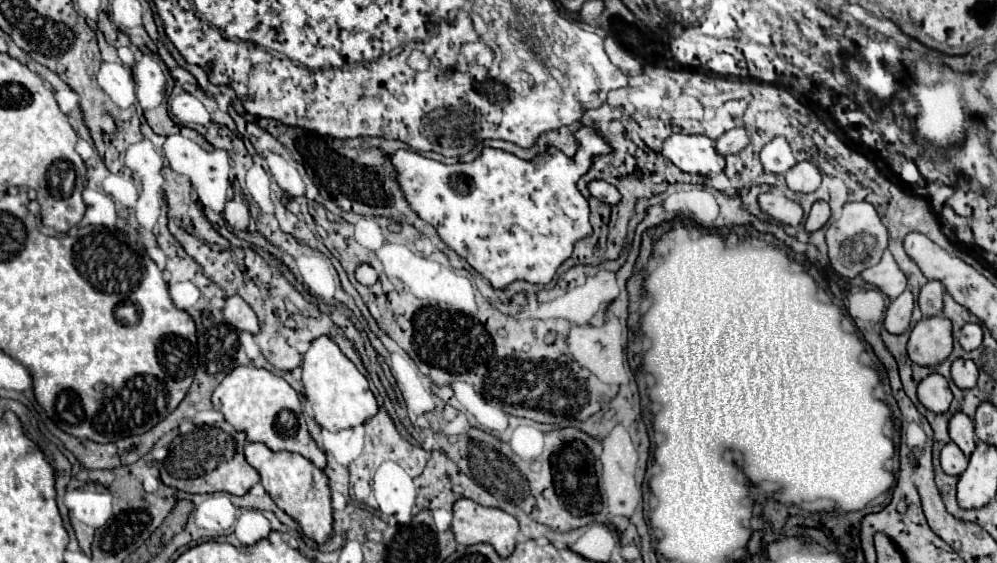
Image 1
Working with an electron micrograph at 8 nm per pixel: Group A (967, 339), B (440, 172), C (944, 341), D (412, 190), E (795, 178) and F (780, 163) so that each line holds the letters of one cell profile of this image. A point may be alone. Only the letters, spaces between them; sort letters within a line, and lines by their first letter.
A
B D
C
E
F

